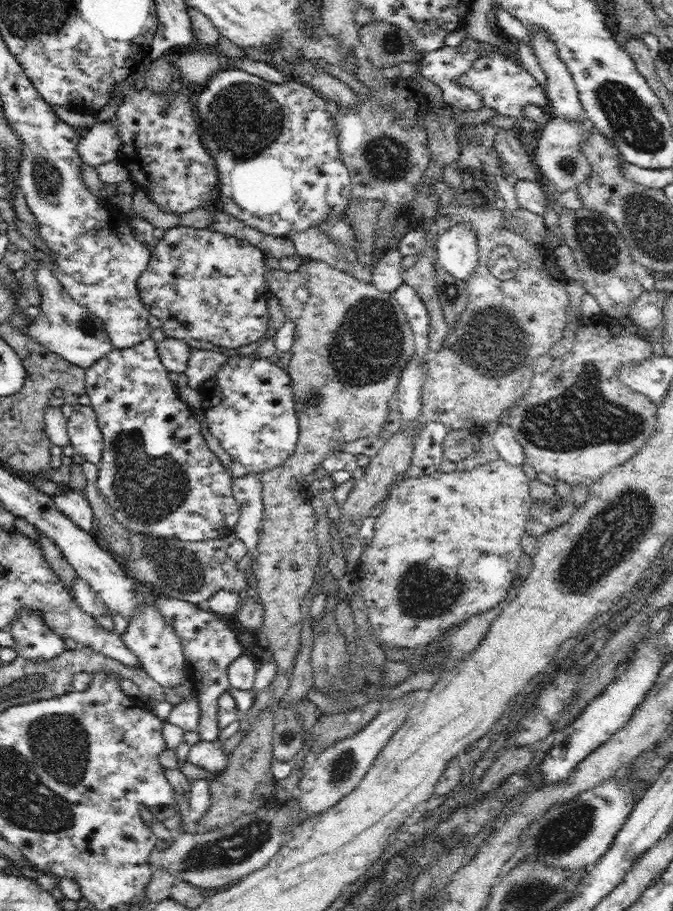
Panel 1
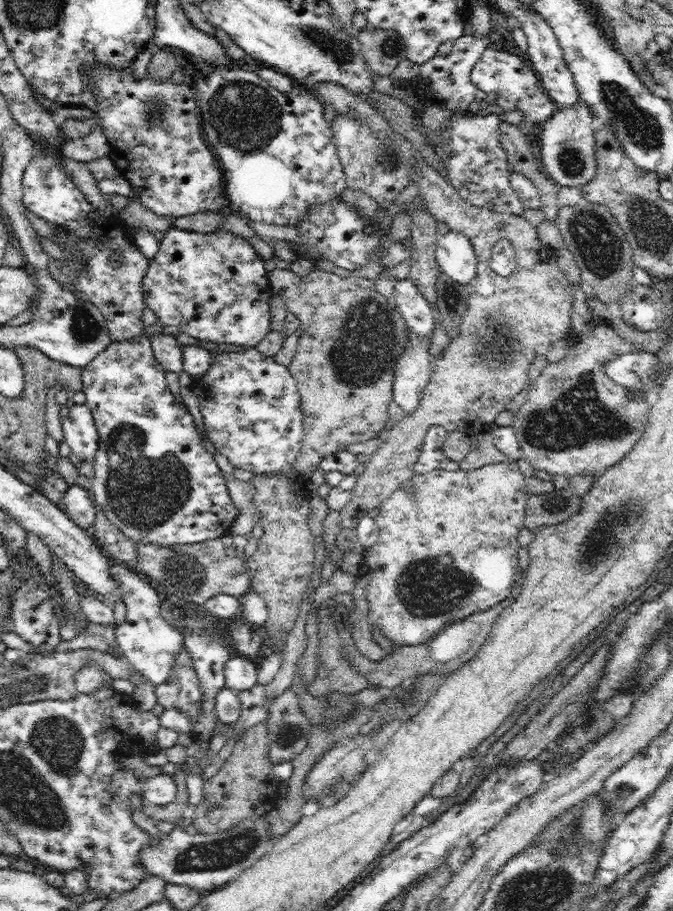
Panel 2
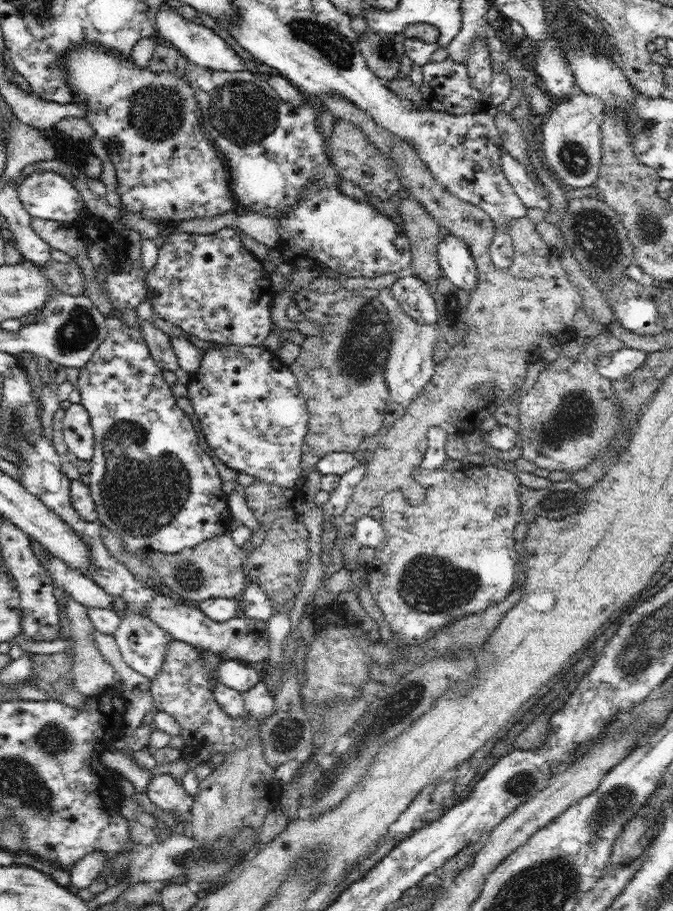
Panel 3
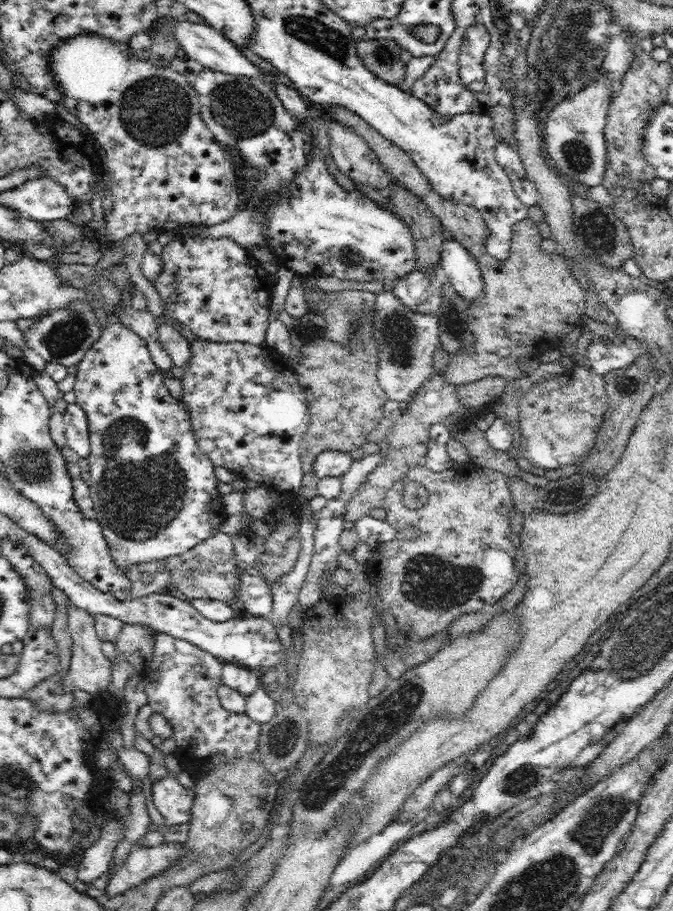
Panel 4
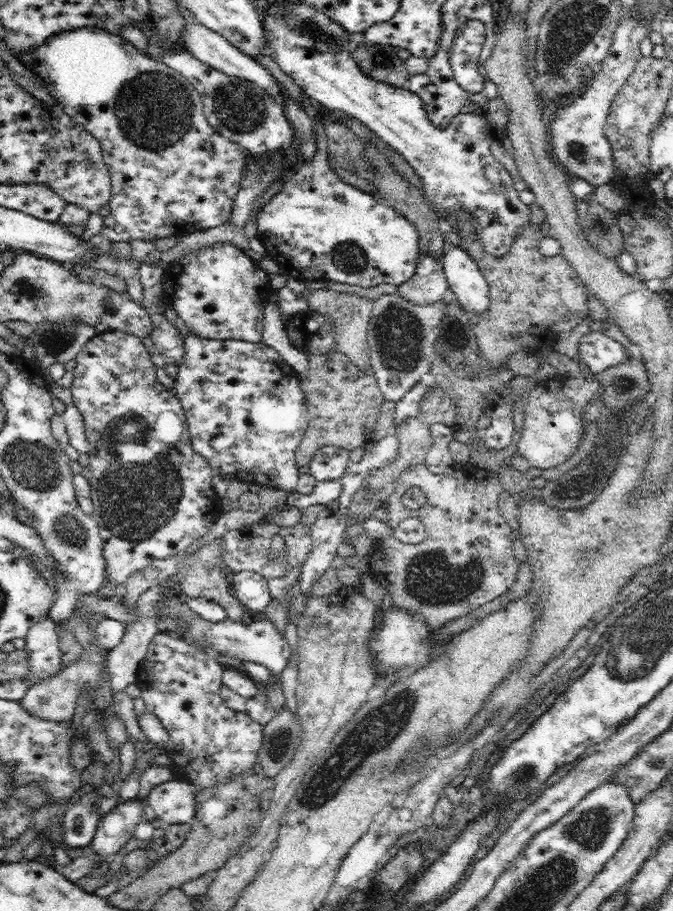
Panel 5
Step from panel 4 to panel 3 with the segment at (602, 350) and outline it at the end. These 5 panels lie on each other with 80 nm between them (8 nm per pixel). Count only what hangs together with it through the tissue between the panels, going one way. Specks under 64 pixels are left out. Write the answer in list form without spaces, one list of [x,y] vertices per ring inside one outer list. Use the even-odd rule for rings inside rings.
[[[624,346],[610,355],[599,355],[595,361],[596,371],[610,381],[628,377],[647,362],[647,354]]]

